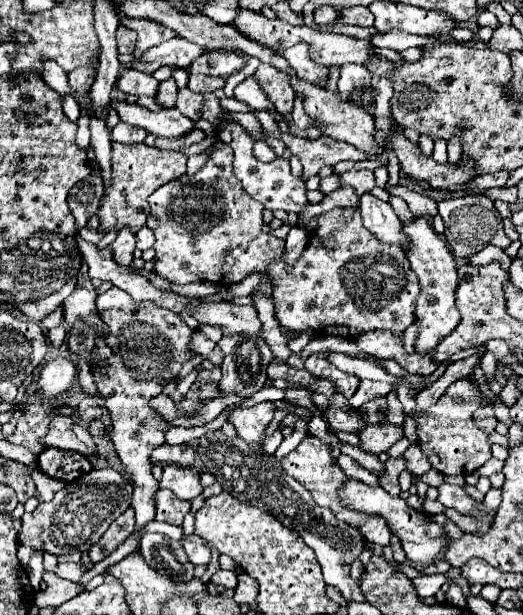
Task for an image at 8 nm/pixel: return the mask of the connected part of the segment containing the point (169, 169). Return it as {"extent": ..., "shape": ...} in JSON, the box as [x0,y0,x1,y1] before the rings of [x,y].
{"extent":[98,142,186,232],"shape":[[[112,142],[112,180],[114,186],[104,198],[98,216],[100,230],[116,230],[130,226],[132,232],[138,232],[148,220],[148,196],[170,180],[180,178],[186,172],[186,156],[182,152],[158,150],[156,146],[140,144],[122,144]]]}

